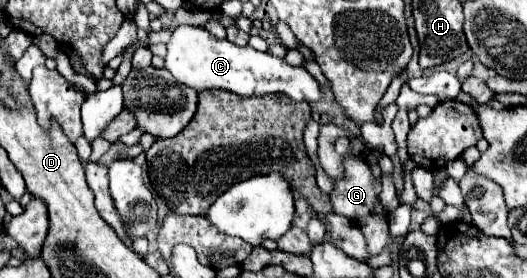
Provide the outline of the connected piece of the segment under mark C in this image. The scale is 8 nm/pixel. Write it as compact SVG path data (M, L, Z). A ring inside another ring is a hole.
M179 25L171 33L171 39L167 41L165 69L171 71L171 75L179 83L193 87L197 91L223 89L237 93L241 97L283 93L295 101L309 101L309 103L321 99L319 83L303 67L291 67L283 59L273 57L269 51L261 53L249 45L239 47L227 39L217 39L203 27Z

